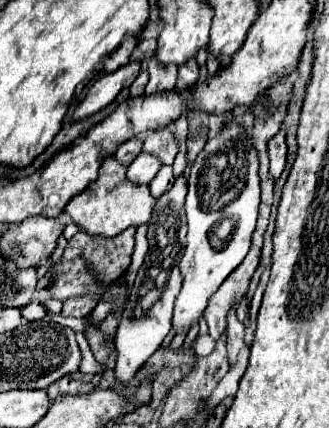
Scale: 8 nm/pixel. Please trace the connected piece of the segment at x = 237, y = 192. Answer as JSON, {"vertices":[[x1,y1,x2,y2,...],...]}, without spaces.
{"vertices":[[231,121,211,137,197,155,189,173,189,191,185,201,187,211,187,247,179,261,183,287,175,301,173,327,175,331,189,329,207,307,207,299,219,285,239,267,251,247,259,209,259,157,253,145,253,135]]}

